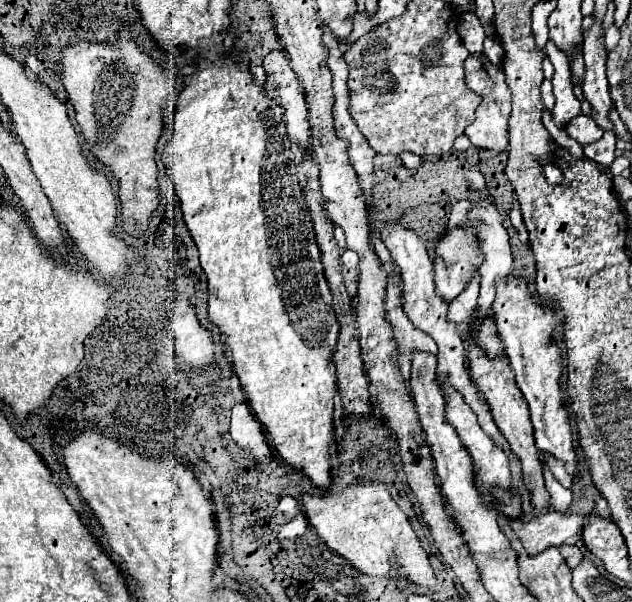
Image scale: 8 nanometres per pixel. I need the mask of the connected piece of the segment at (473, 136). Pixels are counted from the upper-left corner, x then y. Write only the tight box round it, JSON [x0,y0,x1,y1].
[465,53,511,151]

